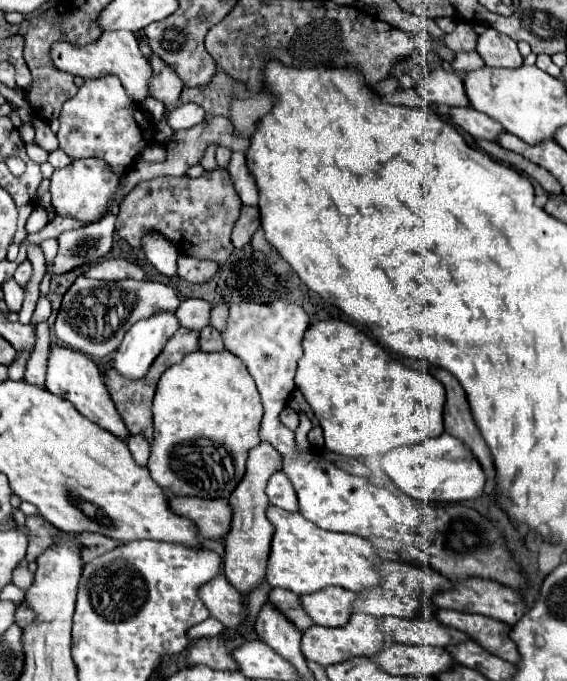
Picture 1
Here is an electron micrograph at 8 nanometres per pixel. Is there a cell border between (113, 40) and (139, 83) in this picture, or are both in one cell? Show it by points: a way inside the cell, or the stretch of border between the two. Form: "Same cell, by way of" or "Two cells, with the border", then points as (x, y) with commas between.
Same cell, by way of (126, 62)

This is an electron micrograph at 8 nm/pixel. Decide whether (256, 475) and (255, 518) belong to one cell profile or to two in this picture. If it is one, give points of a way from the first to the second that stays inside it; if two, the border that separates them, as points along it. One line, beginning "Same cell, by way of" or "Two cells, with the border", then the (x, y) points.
Same cell, by way of (258, 497)

